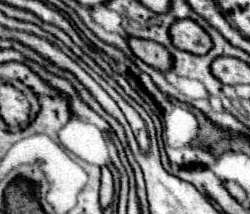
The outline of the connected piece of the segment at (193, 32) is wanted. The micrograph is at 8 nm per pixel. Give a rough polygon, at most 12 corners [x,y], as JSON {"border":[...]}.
{"border":[[177,19],[169,37],[177,49],[205,55],[209,35],[191,19]]}

